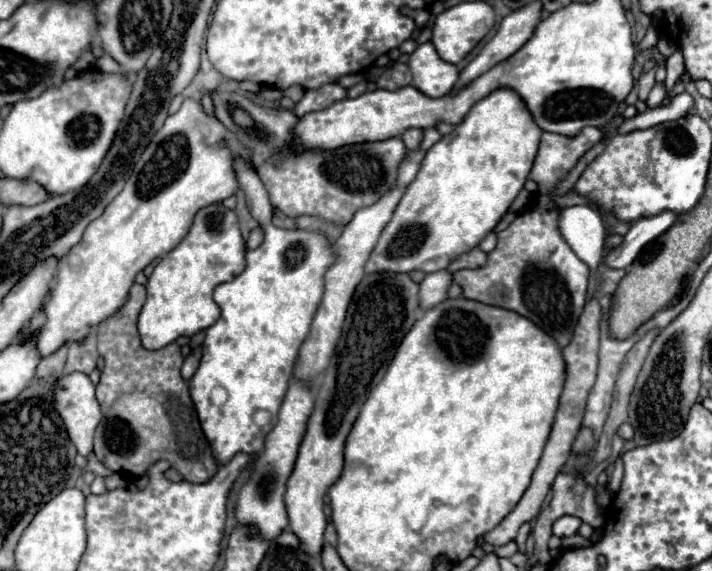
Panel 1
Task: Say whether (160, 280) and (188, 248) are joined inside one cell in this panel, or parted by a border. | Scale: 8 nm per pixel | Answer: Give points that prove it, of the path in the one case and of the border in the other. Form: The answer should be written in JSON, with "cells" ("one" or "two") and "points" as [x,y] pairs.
{"cells":"one","points":[[179,269]]}

